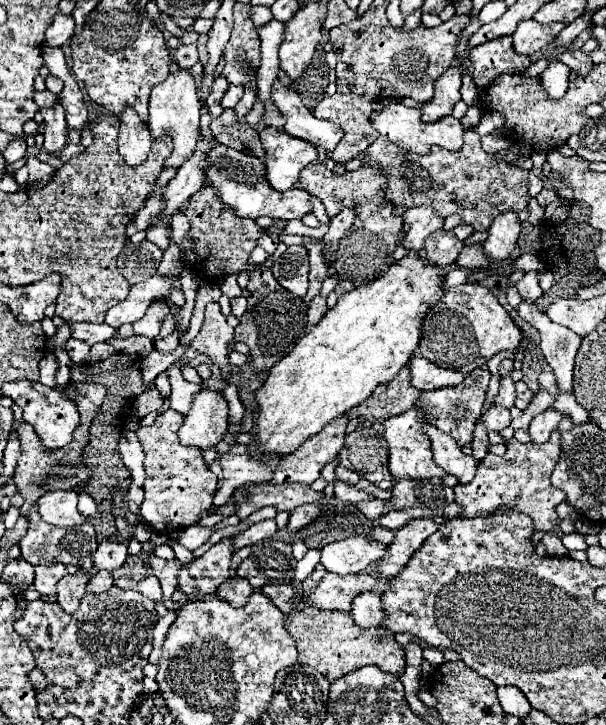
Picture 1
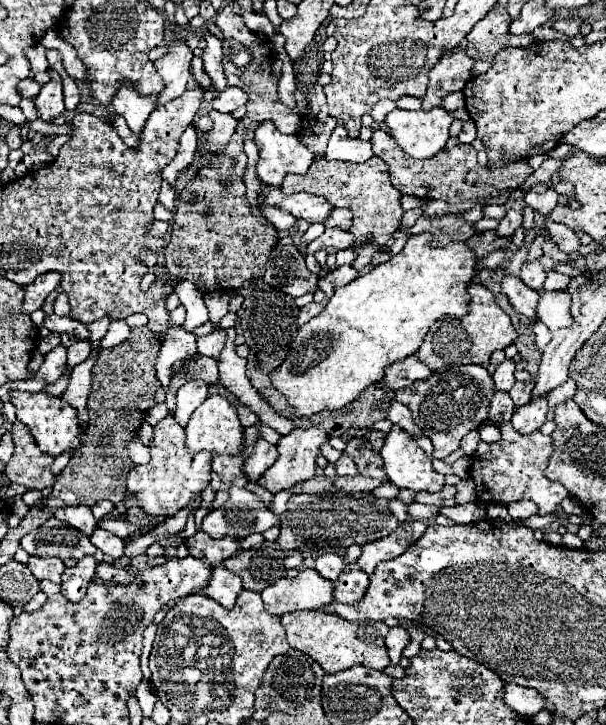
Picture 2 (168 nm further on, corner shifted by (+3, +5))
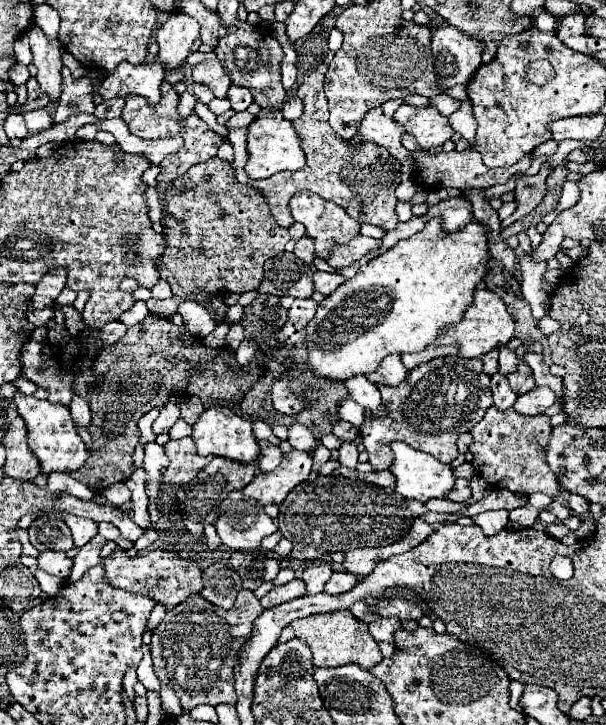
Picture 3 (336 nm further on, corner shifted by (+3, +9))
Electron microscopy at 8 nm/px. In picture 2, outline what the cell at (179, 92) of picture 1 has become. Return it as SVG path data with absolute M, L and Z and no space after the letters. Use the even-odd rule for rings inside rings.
M173 41L169 45L169 53L155 61L155 69L165 83L165 89L157 93L157 105L173 101L179 95L183 95L191 79L191 59L191 49L183 41Z

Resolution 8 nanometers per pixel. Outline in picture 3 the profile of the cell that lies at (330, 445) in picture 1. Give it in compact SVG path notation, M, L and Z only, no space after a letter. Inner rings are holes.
M303 451L285 453L281 465L269 473L255 475L255 479L243 489L243 495L255 499L261 505L279 505L285 501L287 493L295 489L295 485L309 477L311 465L313 459Z

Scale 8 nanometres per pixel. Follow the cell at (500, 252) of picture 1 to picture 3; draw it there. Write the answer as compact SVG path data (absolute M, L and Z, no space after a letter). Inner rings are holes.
M543 165L537 175L521 175L521 177L517 177L515 199L517 199L519 207L517 207L517 211L509 219L501 222L501 227L507 227L511 223L515 223L517 219L525 217L527 213L531 213L543 201L543 197L547 195L545 179L549 177L549 173L551 173L551 169L547 165Z

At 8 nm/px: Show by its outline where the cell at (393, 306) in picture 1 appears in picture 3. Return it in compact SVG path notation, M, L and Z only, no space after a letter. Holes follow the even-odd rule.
M439 217L429 219L419 233L373 257L357 271L353 279L347 279L319 303L315 319L311 319L305 329L309 367L317 377L345 381L353 375L373 373L379 363L391 353L401 355L421 351L437 339L443 327L463 319L463 309L473 303L473 291L489 271L489 259L491 255L487 247L487 227L471 221L457 233L445 233Z

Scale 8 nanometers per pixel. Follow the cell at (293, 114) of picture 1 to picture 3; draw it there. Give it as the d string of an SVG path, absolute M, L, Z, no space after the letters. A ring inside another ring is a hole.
M373 107L365 115L365 119L361 121L359 135L351 143L357 145L361 141L371 141L371 143L383 145L383 147L387 147L391 151L393 157L405 161L407 167L409 167L409 161L411 161L411 171L413 171L411 153L401 145L403 135L405 135L405 129L393 117L387 117L381 107Z

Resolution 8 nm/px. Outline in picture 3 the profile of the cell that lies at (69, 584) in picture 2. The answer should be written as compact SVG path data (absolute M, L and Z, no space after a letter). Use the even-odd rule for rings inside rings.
M95 535L89 543L85 543L83 547L79 547L79 553L75 555L75 565L73 565L73 571L71 571L71 575L67 577L67 581L69 583L73 583L73 581L77 581L77 579L81 579L91 567L95 567L95 565L99 565L101 563L101 557L99 557L99 551L101 551L101 547L107 543L107 539L105 537L101 537L101 535Z

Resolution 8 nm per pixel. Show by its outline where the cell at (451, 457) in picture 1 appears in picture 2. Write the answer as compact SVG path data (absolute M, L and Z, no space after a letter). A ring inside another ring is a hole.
M393 401L393 403L391 403L387 419L389 419L391 423L397 423L397 425L405 427L405 431L409 431L409 433L413 433L413 435L423 435L423 429L421 429L417 423L413 423L409 407L405 407L405 405L399 403L399 401Z

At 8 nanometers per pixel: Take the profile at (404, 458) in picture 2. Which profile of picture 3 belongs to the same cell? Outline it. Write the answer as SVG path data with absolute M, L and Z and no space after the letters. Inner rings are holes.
M401 441L391 443L391 449L395 453L391 471L397 477L397 485L395 485L397 493L401 493L405 499L413 499L413 501L421 501L421 503L429 501L429 499L447 499L447 493L455 487L455 475L449 465L445 465L439 459L435 459L433 455L417 451Z

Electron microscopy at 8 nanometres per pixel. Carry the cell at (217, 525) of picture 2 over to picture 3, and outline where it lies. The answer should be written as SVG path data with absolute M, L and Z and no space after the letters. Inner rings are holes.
M241 491L229 493L229 499L221 503L221 511L215 529L223 545L233 551L259 551L261 539L277 531L275 521L265 515L261 503L245 499Z

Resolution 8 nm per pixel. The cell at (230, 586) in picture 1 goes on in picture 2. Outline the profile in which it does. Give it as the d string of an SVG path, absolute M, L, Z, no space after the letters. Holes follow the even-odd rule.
M217 565L213 569L213 579L209 581L209 587L203 591L207 597L221 603L225 609L235 605L237 595L243 591L241 577L235 573L229 573L223 565Z

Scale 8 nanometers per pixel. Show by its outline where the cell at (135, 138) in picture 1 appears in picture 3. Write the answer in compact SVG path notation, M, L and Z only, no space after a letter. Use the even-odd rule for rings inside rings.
M123 61L113 75L109 75L101 87L99 87L99 95L103 99L111 99L111 97L125 97L129 93L135 95L143 95L149 103L157 103L159 99L159 85L165 79L165 65L159 61L153 63L141 63L141 65L131 65L127 61Z

